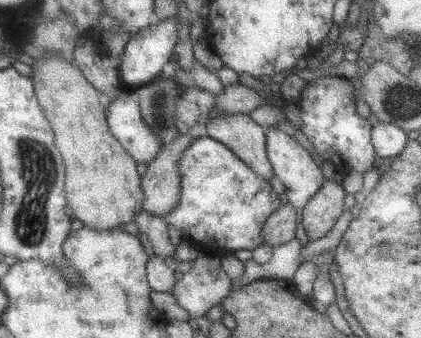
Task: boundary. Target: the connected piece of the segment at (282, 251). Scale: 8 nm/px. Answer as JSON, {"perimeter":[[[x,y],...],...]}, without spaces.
{"perimeter":[[[299,235],[281,246],[273,249],[273,254],[265,264],[259,264],[249,259],[244,263],[245,272],[241,278],[233,280],[232,290],[237,290],[247,283],[262,278],[278,278],[282,280],[293,279],[295,272],[301,265],[301,249],[303,244],[299,241]]]}

